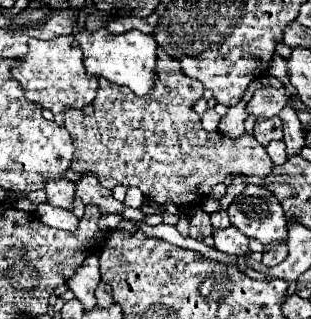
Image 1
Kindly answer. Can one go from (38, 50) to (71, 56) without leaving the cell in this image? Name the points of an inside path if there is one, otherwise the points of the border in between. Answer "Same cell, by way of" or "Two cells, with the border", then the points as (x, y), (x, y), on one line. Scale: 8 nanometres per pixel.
Same cell, by way of (55, 54)

